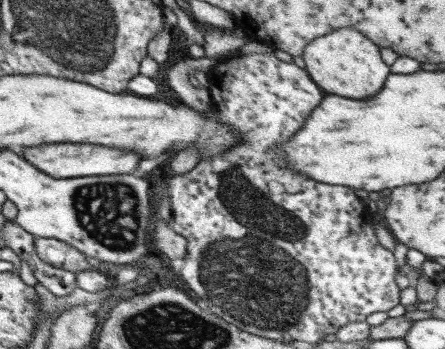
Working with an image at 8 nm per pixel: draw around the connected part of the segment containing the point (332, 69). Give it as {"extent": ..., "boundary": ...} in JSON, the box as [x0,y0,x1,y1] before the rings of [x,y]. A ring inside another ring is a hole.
{"extent":[302,27,391,100],"boundary":[[[340,27],[328,35],[311,40],[304,48],[302,59],[305,71],[324,93],[345,99],[364,100],[376,96],[391,73],[390,66],[382,60],[380,48],[353,27]]]}

